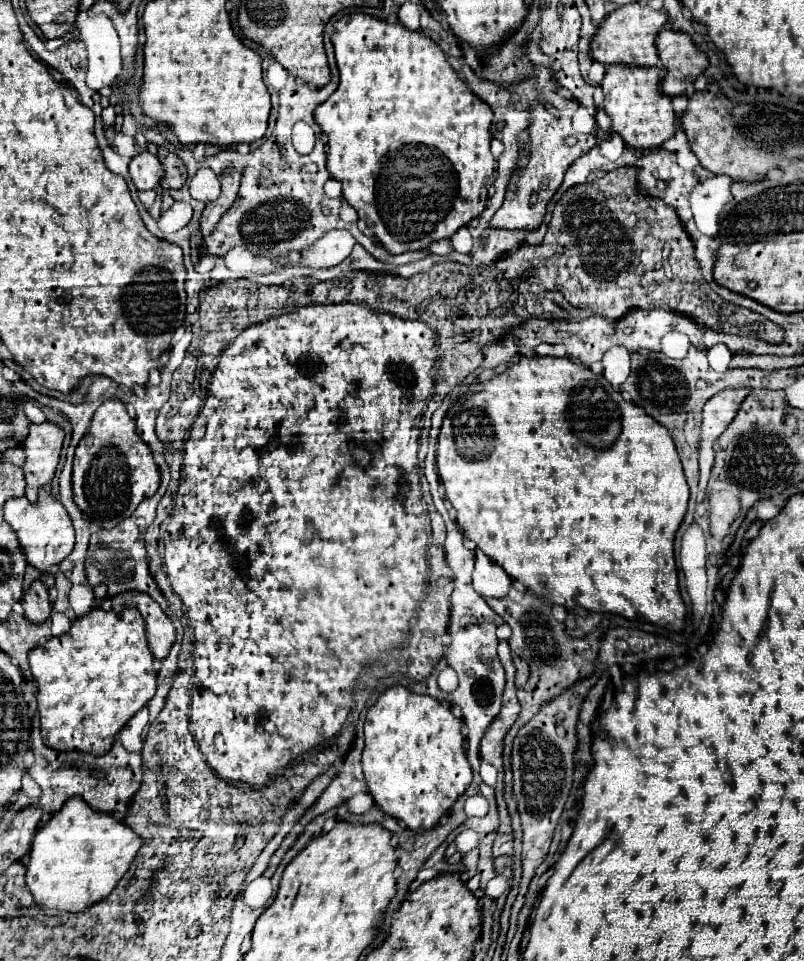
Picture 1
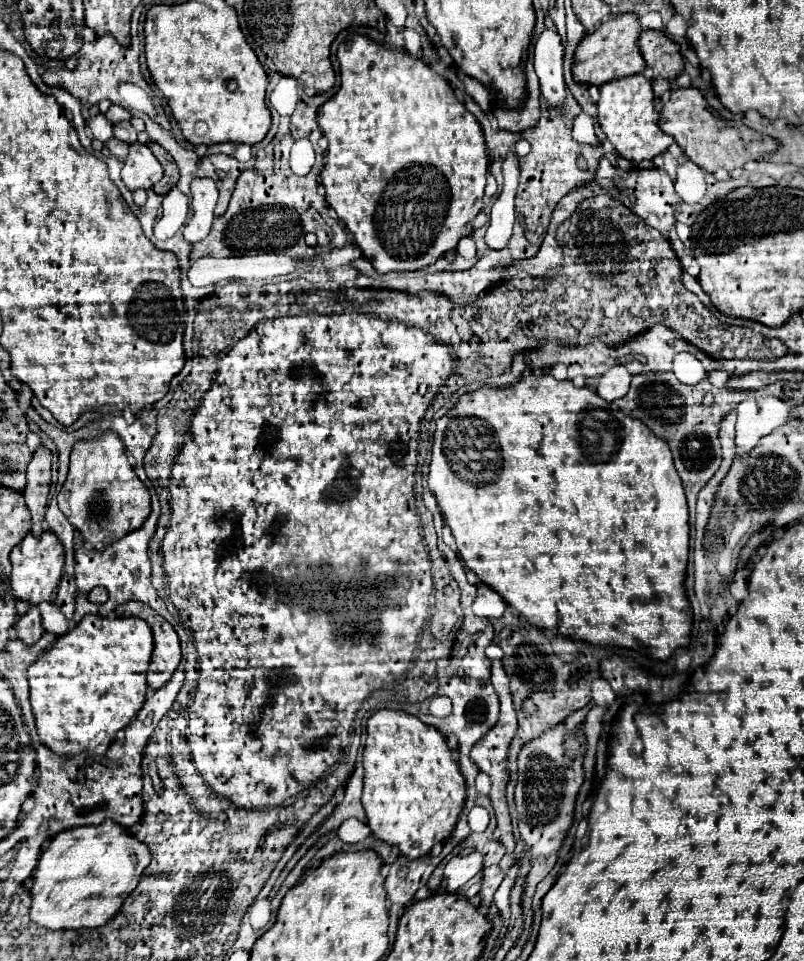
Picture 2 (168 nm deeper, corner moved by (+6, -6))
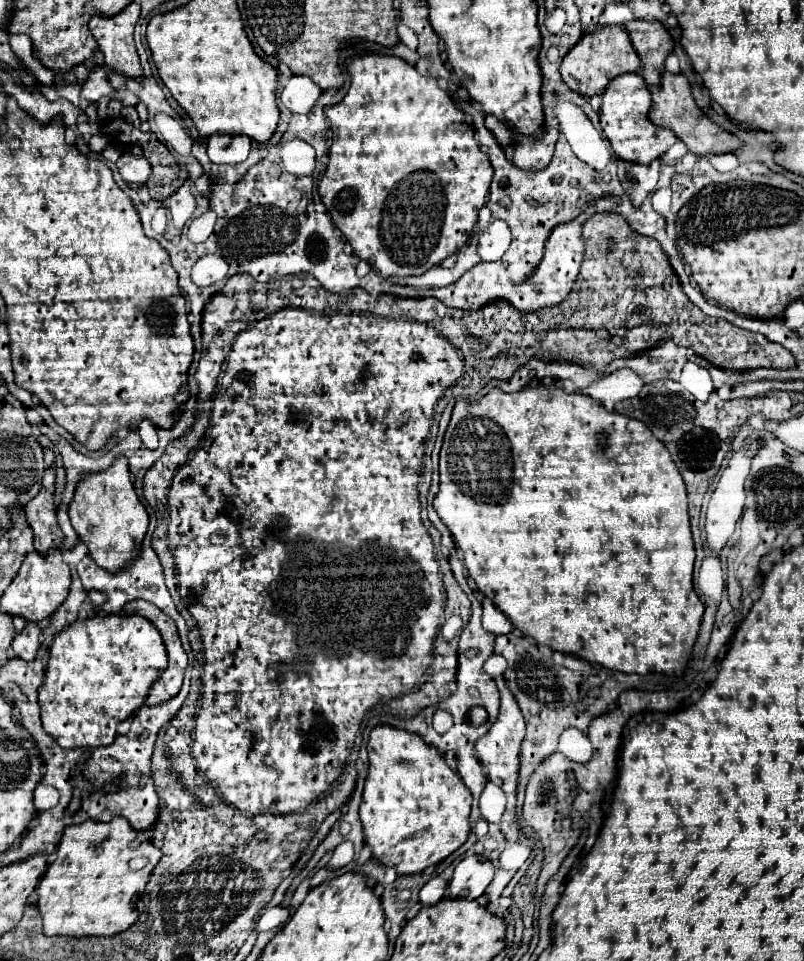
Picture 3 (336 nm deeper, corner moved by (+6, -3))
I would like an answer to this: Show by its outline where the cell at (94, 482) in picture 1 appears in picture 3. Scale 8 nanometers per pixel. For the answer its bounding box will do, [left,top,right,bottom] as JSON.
[70,457,148,573]

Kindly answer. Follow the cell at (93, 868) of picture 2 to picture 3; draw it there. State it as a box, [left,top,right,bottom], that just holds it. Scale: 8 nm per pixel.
[38,817,162,937]

